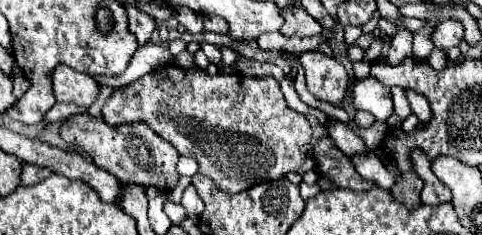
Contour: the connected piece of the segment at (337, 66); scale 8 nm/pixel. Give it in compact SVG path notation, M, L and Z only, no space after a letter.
M302 52L300 62L306 72L306 86L310 94L322 102L342 106L350 84L346 68L332 56L324 56L320 52Z

